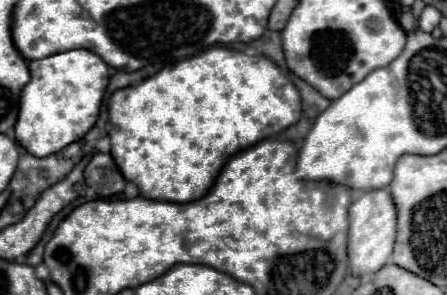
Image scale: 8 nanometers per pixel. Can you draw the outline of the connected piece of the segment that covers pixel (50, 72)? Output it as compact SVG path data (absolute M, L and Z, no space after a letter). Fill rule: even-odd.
M90 50L58 52L30 62L30 82L20 94L16 140L34 156L44 158L80 140L98 120L100 104L110 82L108 64Z

